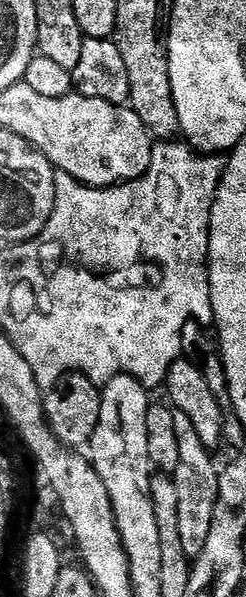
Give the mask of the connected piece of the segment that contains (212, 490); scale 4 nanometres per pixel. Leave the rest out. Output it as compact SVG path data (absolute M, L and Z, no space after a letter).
M174 411L174 430L178 434L178 470L174 474L178 486L178 530L182 537L182 550L189 558L202 554L206 538L210 534L210 522L214 522L214 506L218 502L218 464L212 461L213 453L198 438L194 425L186 414Z

